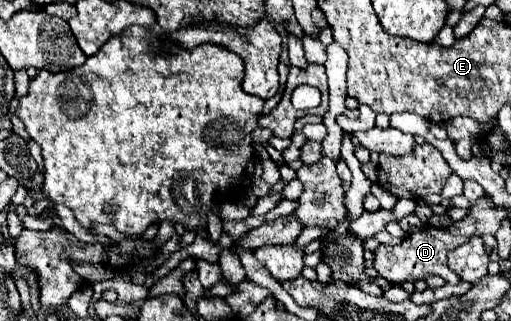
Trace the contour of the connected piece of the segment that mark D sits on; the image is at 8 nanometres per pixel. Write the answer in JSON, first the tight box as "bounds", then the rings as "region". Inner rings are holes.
{"bounds":[374,226,466,284],"region":[[[426,226],[414,234],[408,234],[402,244],[398,246],[386,246],[380,244],[374,250],[374,270],[378,272],[378,276],[382,276],[384,280],[388,280],[390,284],[404,284],[404,282],[416,282],[422,280],[430,274],[434,276],[442,276],[448,284],[458,284],[460,278],[450,272],[448,264],[446,264],[446,254],[454,248],[458,248],[462,242],[466,242],[466,236],[452,236],[446,228],[434,228],[434,226]]]}

